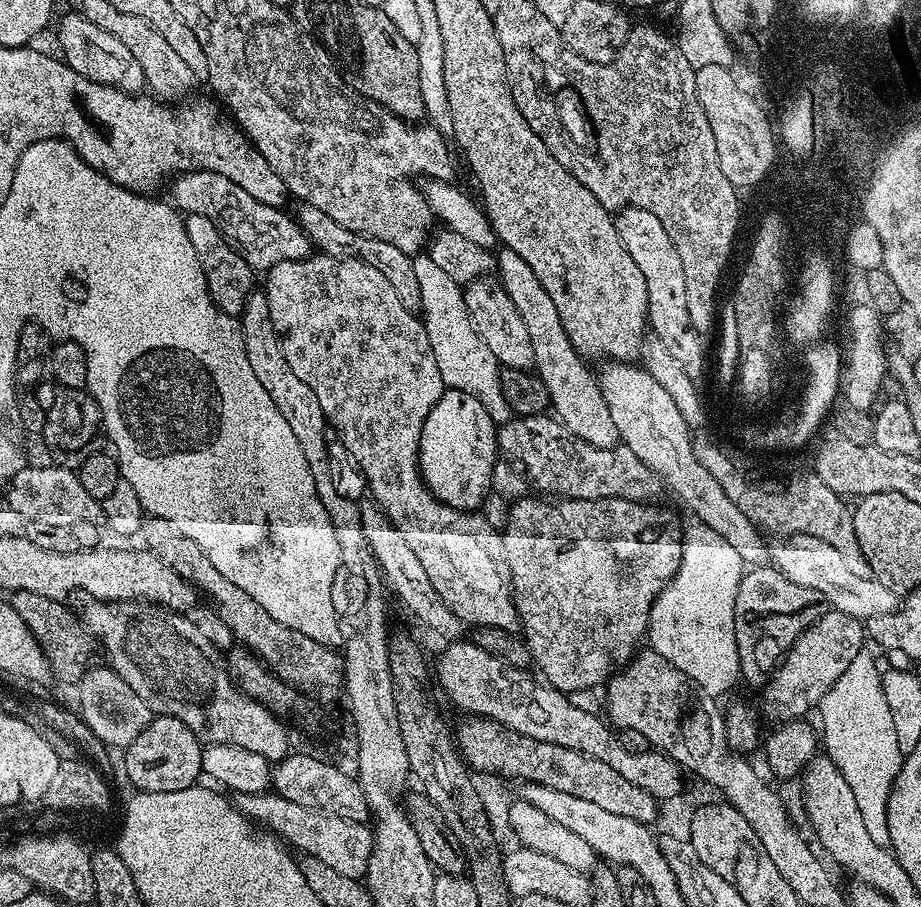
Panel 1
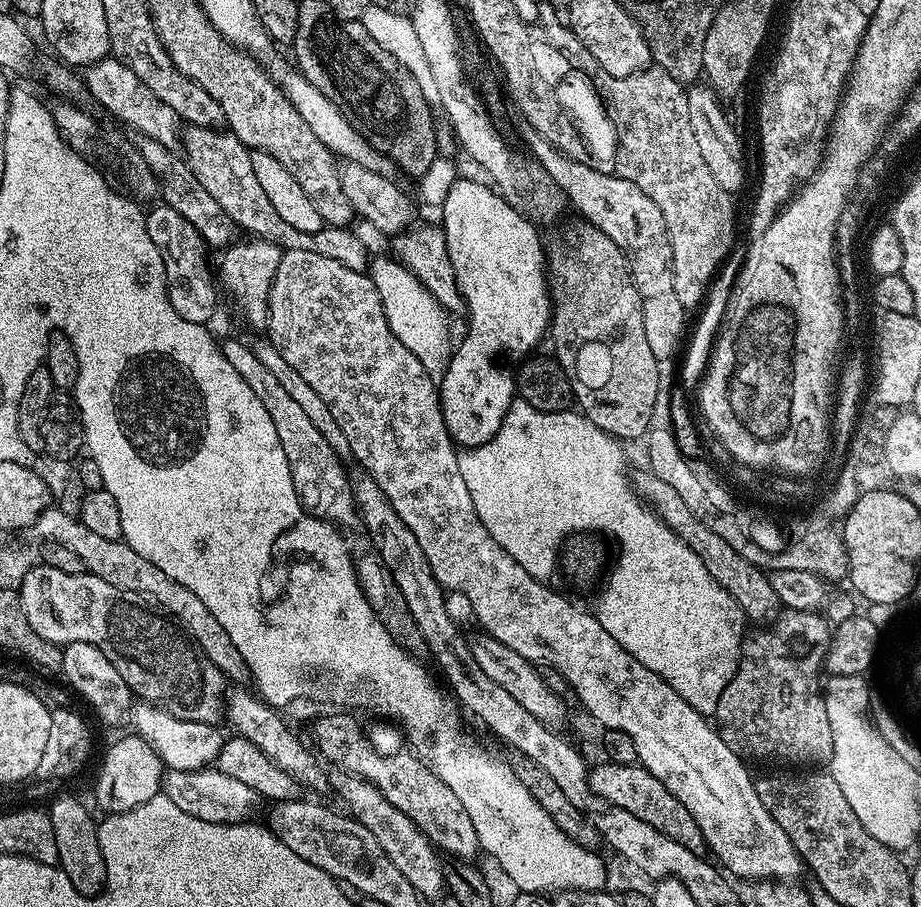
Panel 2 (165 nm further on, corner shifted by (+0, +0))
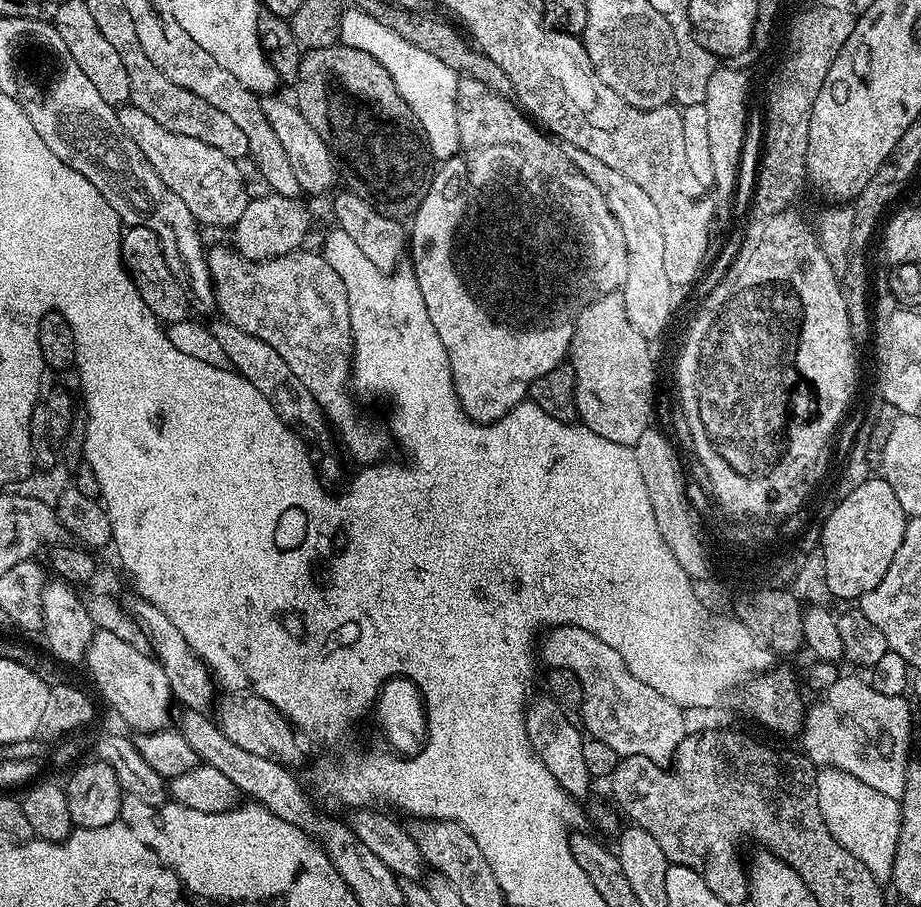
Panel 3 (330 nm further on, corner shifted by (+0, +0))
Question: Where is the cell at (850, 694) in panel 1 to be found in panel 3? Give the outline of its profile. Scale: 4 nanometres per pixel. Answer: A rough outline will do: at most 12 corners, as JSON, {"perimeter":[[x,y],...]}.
{"perimeter":[[834,767],[816,774],[830,834],[892,875],[900,801]]}

